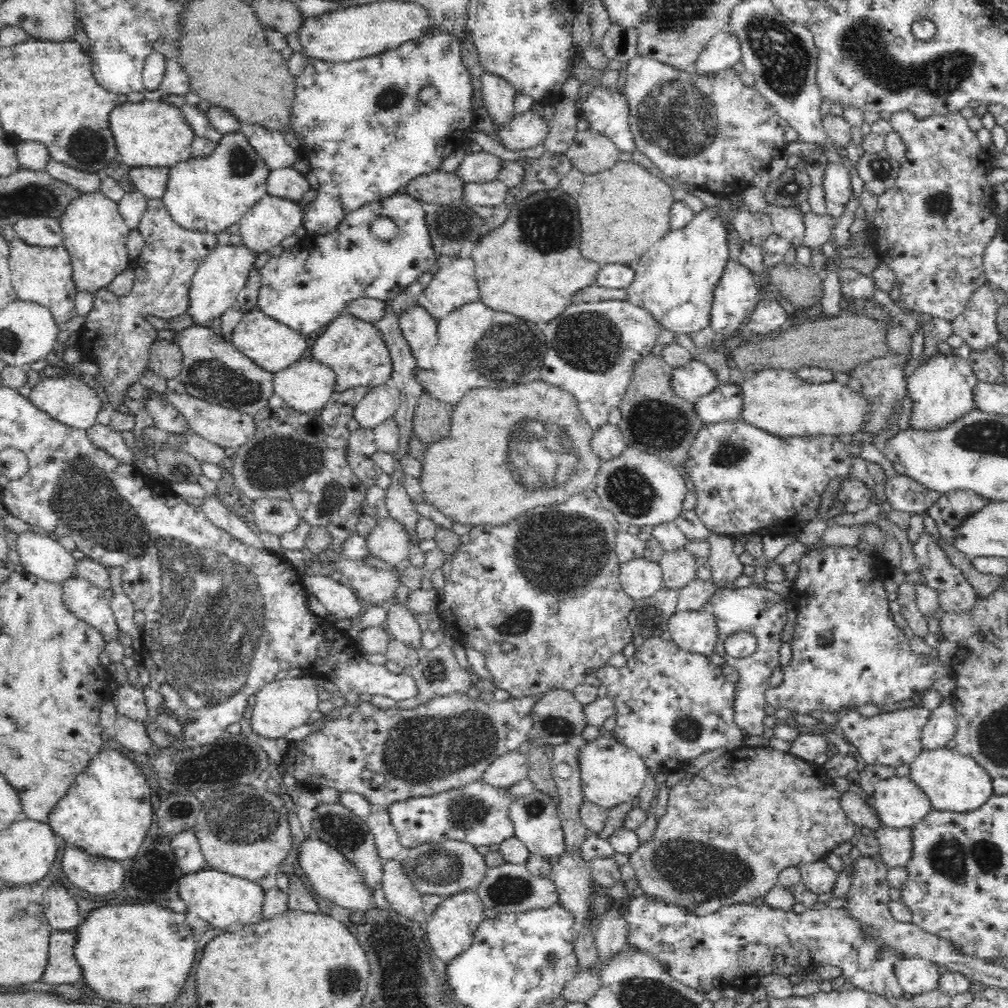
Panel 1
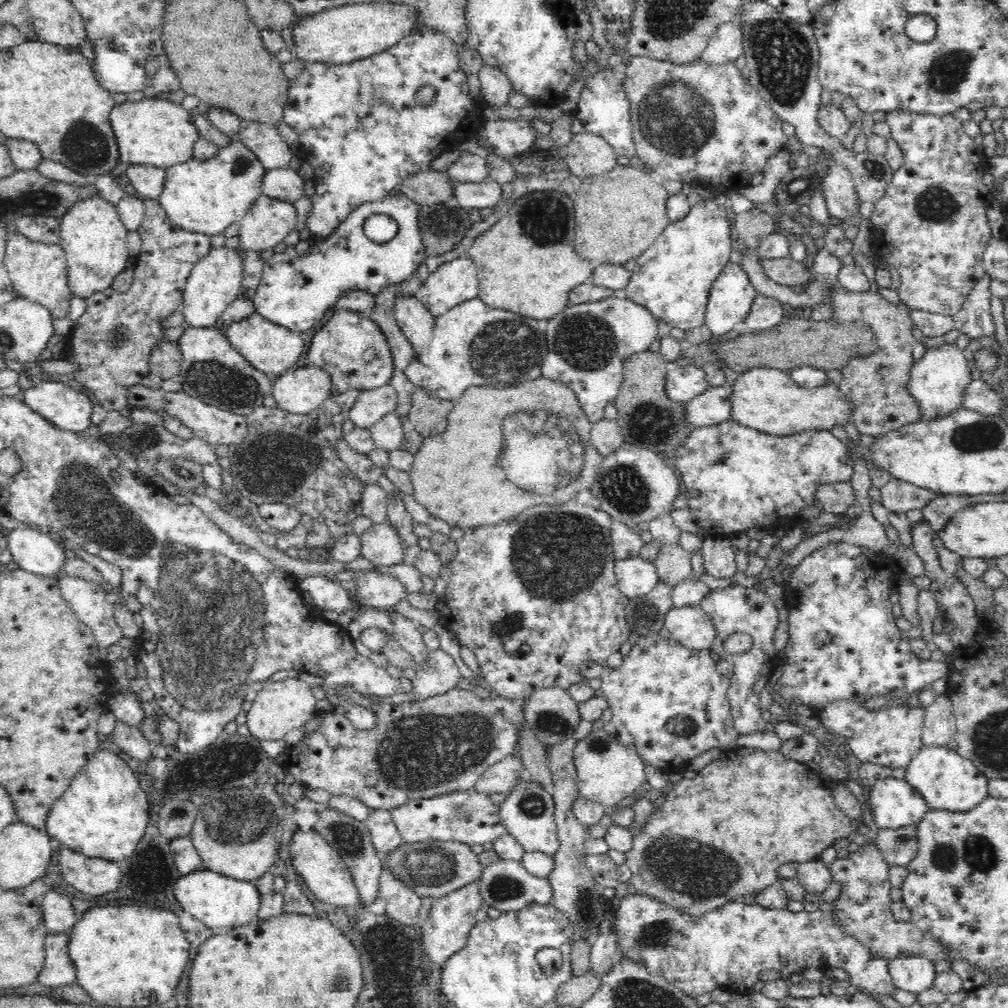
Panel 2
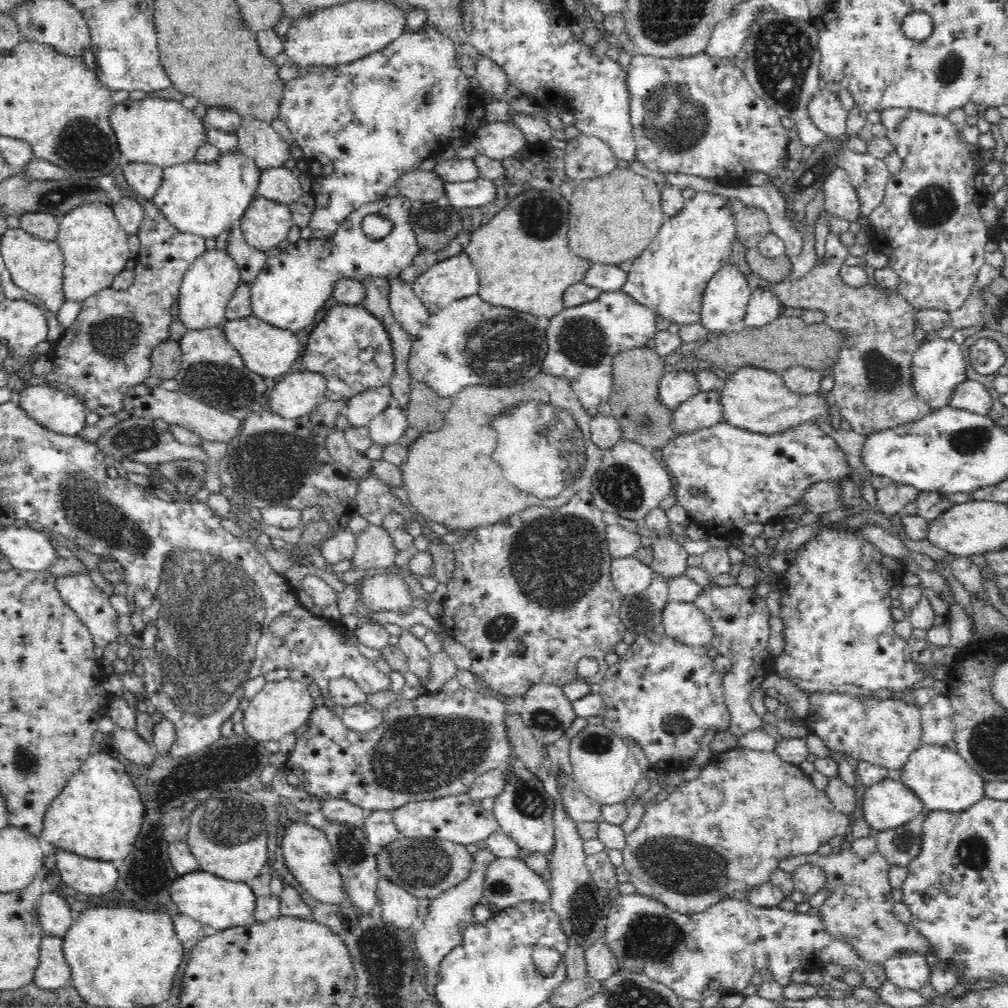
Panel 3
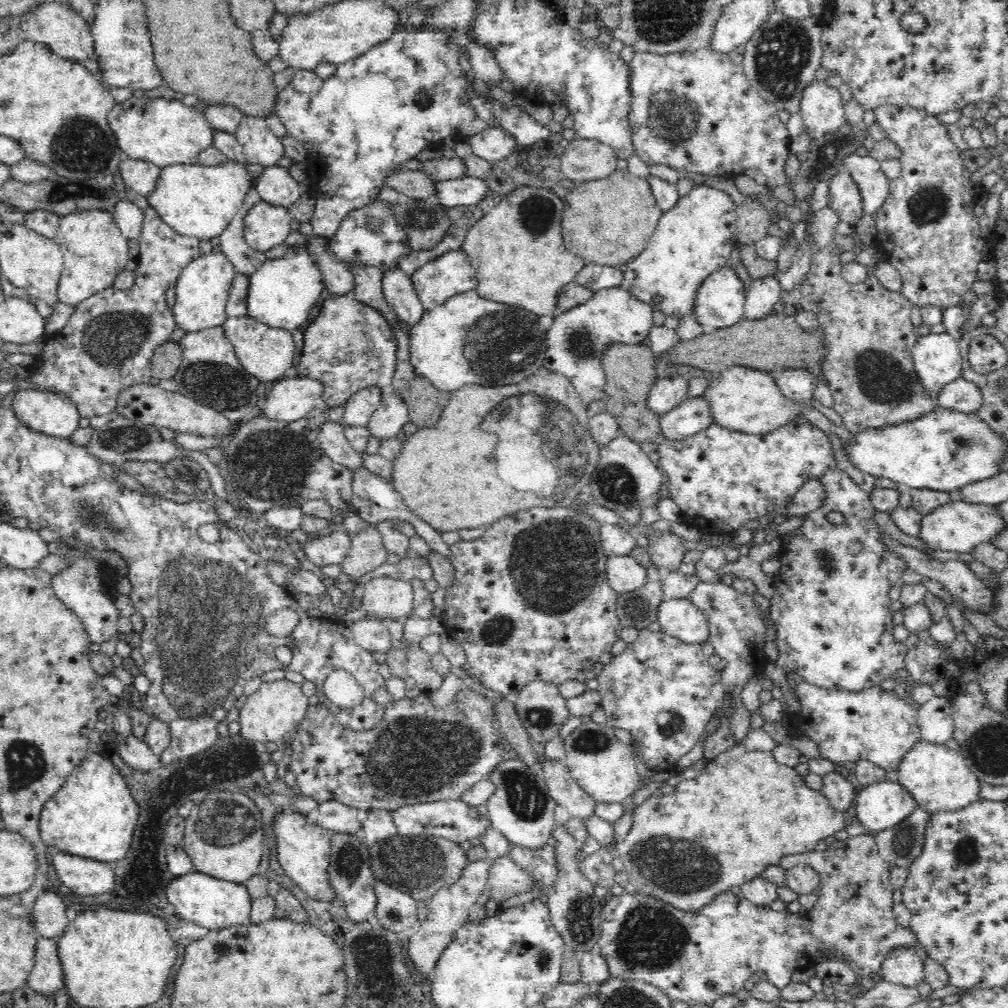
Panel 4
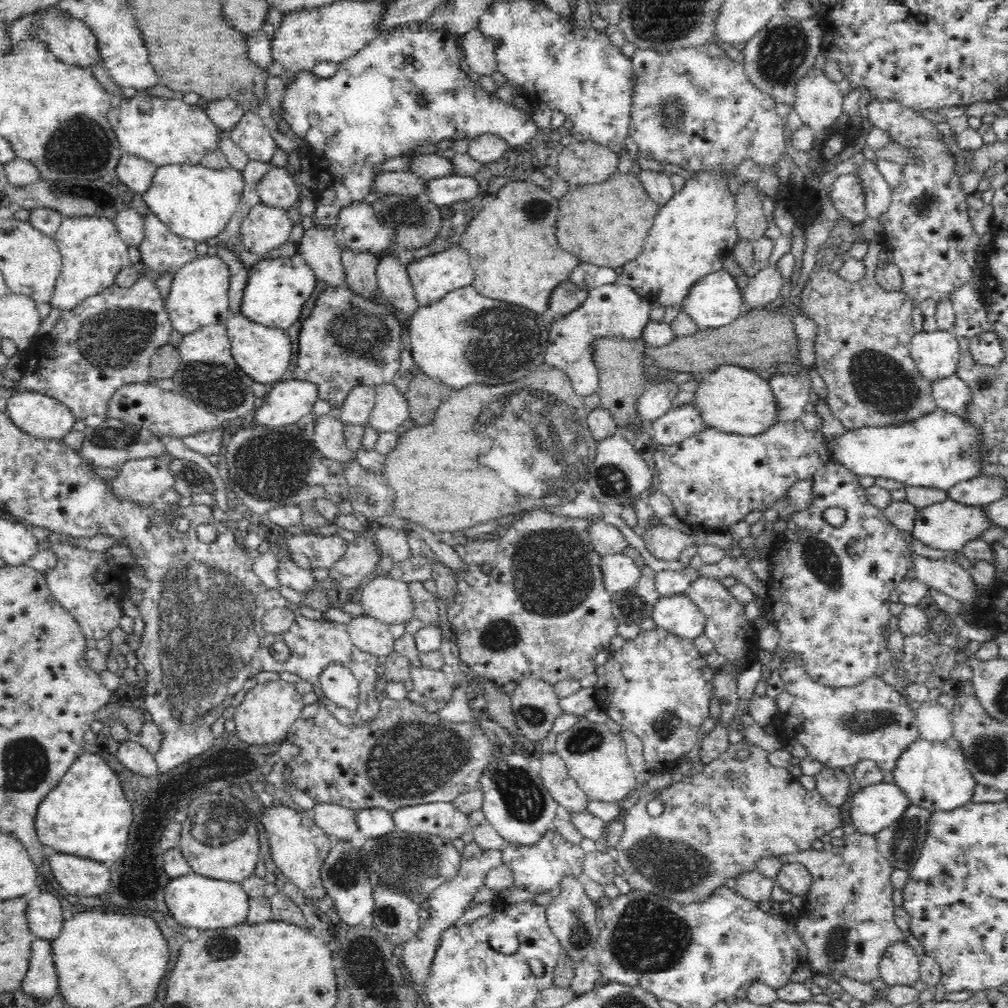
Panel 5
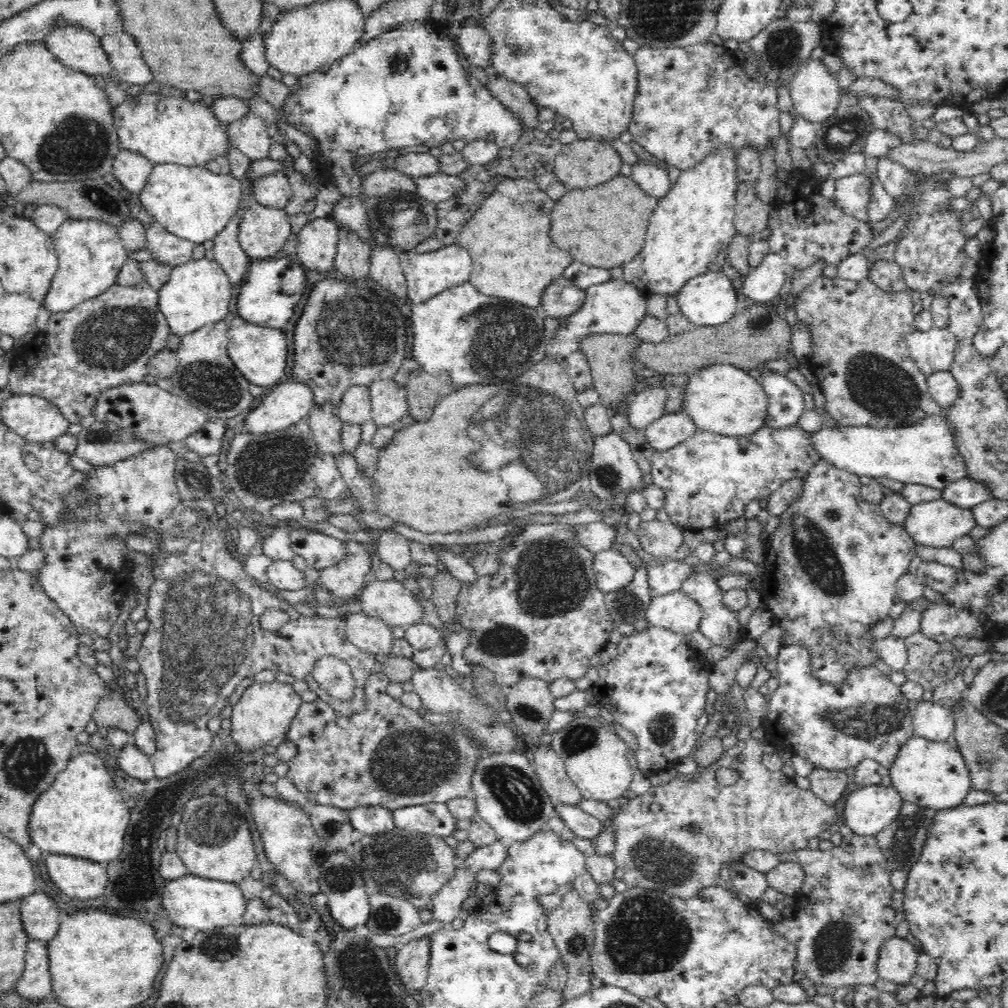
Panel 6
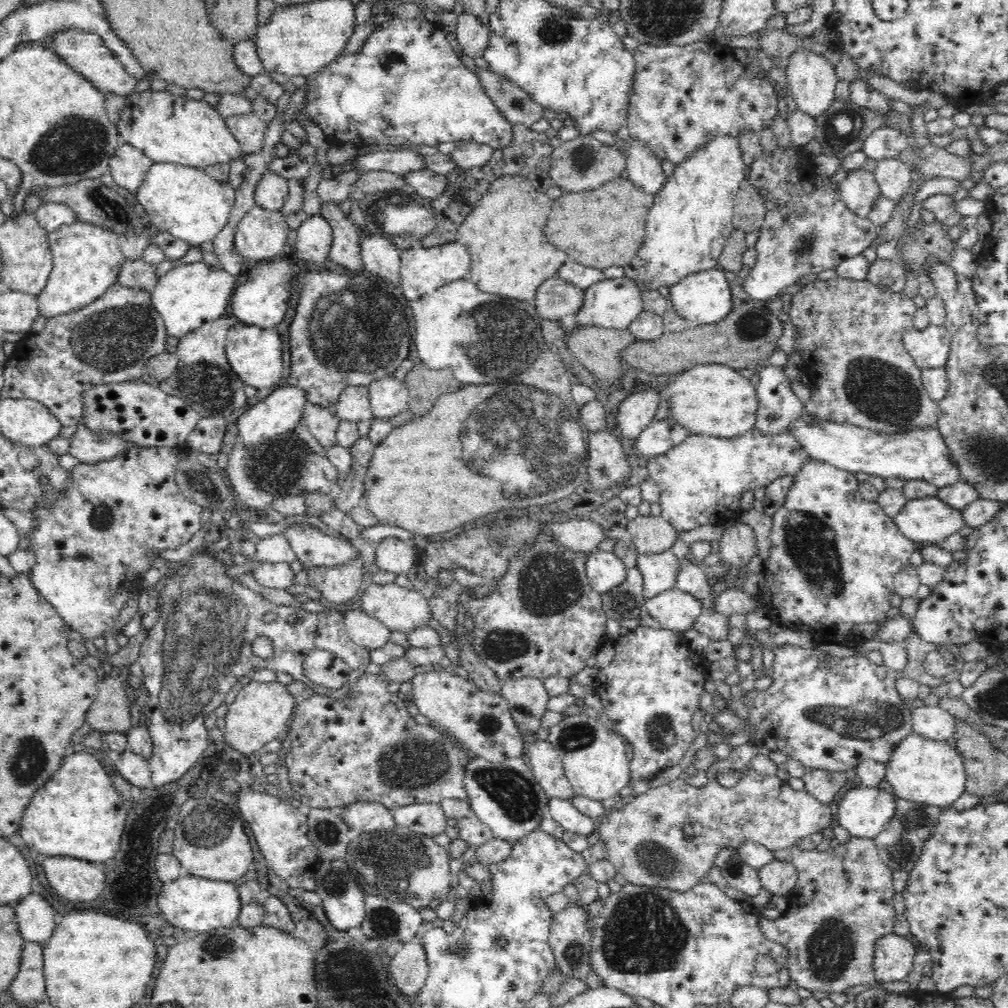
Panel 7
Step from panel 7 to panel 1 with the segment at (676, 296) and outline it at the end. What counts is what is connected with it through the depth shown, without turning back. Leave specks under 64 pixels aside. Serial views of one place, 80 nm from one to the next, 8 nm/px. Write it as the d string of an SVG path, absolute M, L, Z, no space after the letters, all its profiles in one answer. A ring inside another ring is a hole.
M729 259L724 276L714 290L711 327L718 336L730 336L743 322L759 293L755 274L738 260Z

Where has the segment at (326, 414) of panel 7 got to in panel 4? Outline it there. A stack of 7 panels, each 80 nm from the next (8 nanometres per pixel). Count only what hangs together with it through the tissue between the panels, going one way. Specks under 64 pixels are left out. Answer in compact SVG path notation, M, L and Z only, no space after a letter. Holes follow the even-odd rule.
M334 421L326 422L322 426L319 436L322 450L335 463L347 466L355 471L360 470L364 467L362 454L350 446L343 432L344 425Z

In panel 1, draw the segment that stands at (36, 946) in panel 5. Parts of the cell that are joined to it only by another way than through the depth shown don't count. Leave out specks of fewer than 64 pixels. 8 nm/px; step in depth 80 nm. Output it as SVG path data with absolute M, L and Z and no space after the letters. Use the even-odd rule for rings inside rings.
M76 930L52 931L49 942L48 970L44 974L43 982L48 985L75 985L83 979L82 968L74 955L76 942L78 942Z

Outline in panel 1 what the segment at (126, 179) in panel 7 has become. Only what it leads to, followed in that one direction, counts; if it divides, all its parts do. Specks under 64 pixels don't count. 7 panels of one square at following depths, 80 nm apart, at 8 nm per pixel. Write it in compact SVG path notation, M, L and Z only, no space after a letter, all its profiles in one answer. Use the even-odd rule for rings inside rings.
M165 166L131 167L129 176L137 190L144 193L146 198L162 199L166 194L170 169Z

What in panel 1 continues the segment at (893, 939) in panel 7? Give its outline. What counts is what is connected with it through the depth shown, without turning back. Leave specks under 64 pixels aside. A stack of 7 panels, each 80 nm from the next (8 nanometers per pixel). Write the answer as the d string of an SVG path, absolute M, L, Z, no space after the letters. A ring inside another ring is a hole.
M920 958L902 960L895 967L896 977L905 993L925 994L939 989L940 968L936 963Z

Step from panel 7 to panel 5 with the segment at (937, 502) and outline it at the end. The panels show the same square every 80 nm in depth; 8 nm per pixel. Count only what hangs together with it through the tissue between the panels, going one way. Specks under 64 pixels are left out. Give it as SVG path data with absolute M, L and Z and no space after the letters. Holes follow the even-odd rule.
M947 499L939 504L920 509L912 536L933 549L959 552L971 542L982 538L992 528L993 522L987 514L987 506L968 506Z

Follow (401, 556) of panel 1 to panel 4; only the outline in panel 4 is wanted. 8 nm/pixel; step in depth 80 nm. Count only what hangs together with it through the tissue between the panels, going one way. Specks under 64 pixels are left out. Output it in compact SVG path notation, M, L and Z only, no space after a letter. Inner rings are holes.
M369 525L366 530L353 536L353 548L346 561L340 564L342 572L352 580L387 564L389 551L377 526Z

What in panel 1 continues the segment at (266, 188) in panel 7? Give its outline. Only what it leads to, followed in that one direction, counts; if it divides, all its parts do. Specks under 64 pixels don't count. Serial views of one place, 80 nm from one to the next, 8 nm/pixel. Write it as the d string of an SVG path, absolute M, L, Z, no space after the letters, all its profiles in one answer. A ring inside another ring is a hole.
M293 167L271 170L267 183L268 195L296 202L302 201L304 192L310 190L306 175Z

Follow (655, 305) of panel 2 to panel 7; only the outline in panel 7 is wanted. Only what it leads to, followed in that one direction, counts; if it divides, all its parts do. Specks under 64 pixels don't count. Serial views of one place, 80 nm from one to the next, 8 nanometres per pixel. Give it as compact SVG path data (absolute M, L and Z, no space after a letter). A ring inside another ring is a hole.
M719 137L686 162L676 165L666 186L654 194L655 202L647 216L647 229L644 242L630 264L624 265L625 276L630 278L641 290L674 289L684 278L691 274L718 269L719 258L724 246L735 229L733 223L734 206L739 186L744 180L743 160L739 141L729 137Z

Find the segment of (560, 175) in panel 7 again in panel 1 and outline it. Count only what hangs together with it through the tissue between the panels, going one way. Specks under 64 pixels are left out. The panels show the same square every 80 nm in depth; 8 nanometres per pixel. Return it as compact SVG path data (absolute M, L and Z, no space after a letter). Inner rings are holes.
M587 128L577 132L565 156L570 159L572 166L589 175L611 169L618 162L619 156L623 156L623 152L607 135Z

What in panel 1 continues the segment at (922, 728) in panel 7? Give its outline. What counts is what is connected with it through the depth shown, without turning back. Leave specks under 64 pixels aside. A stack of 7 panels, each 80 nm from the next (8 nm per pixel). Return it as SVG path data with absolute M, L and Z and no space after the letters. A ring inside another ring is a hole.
M945 699L940 708L932 711L926 726L921 732L923 750L938 750L957 733L957 712L952 705L952 699Z

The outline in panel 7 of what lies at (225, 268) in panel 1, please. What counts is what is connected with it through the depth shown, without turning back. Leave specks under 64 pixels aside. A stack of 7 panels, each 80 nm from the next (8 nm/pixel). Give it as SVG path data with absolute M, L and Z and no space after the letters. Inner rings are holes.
M203 261L183 263L158 280L152 290L152 305L162 315L168 335L181 339L207 322L226 317L228 302L235 291L234 284L234 277L222 267L208 266Z

